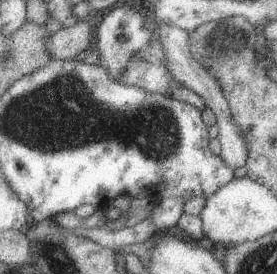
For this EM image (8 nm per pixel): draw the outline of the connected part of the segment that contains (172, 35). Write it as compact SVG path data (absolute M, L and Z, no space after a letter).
M160 25L158 27L158 37L160 37L160 47L164 51L164 65L168 69L168 73L172 75L172 79L176 79L178 85L194 91L196 95L200 95L206 103L206 107L210 111L214 111L216 115L216 127L218 127L218 141L220 141L220 159L226 167L230 167L232 171L238 169L238 167L244 167L246 165L246 159L248 159L248 143L242 135L242 129L234 123L232 119L232 113L230 113L230 107L228 107L228 101L224 99L224 93L218 85L218 81L192 57L190 53L190 37L188 37L188 31L184 29L176 29L172 25Z

